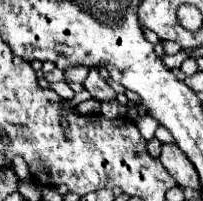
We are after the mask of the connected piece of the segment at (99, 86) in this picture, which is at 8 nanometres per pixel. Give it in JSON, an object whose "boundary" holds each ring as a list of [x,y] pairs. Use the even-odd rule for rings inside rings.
{"boundary":[[[90,68],[88,78],[84,80],[84,88],[92,94],[94,100],[110,100],[116,96],[116,92],[110,88],[110,84],[98,74],[98,68]]]}

